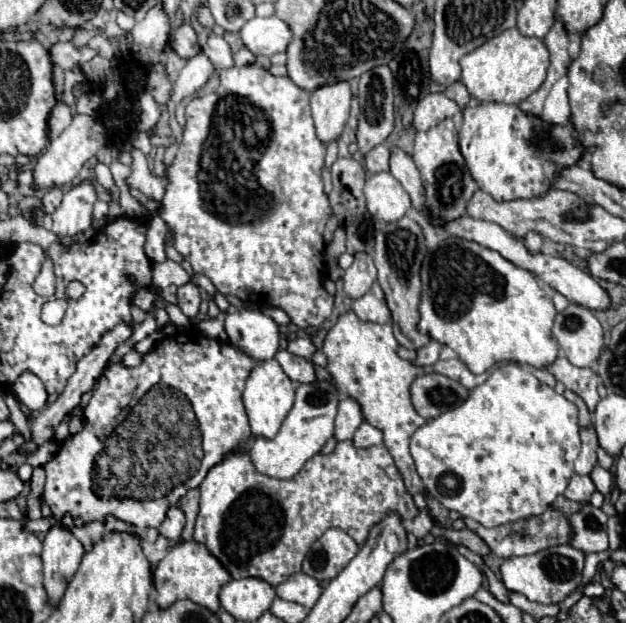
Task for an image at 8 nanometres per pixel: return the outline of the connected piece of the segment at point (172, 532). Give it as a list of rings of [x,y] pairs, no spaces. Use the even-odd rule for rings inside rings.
[[[172,506],[170,510],[168,510],[168,514],[166,514],[166,520],[162,522],[162,526],[158,528],[160,530],[160,534],[162,536],[166,536],[168,540],[178,540],[180,538],[180,532],[182,532],[182,528],[184,528],[184,512],[178,508],[178,506]]]

